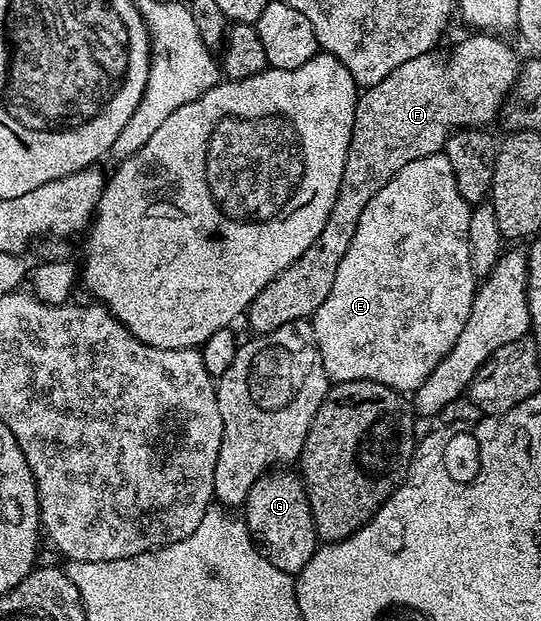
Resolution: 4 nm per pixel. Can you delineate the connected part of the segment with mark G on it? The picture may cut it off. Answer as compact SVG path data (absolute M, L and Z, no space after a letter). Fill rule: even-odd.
M277 467L263 473L254 483L254 487L250 487L250 495L242 506L242 516L248 524L248 530L252 532L253 541L262 550L264 557L270 559L274 567L278 567L278 571L298 575L316 554L316 528L299 472Z

